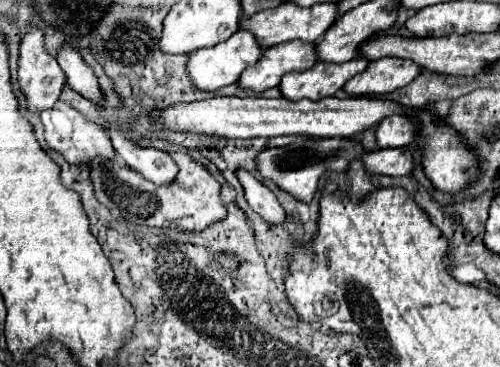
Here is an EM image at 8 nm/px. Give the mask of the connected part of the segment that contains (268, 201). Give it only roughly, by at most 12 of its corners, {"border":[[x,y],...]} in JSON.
{"border":[[246,169],[236,177],[248,205],[270,223],[286,213],[276,195]]}

